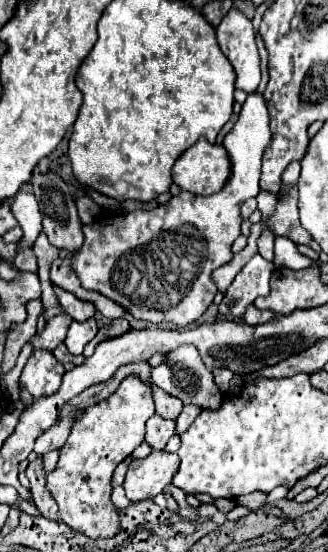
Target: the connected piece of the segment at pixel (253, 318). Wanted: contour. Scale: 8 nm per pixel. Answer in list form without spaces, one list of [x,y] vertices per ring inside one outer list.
[[[254,304],[248,306],[246,314],[244,314],[244,322],[246,324],[262,324],[262,322],[270,322],[276,314],[274,312],[264,312],[264,310],[258,310]]]

